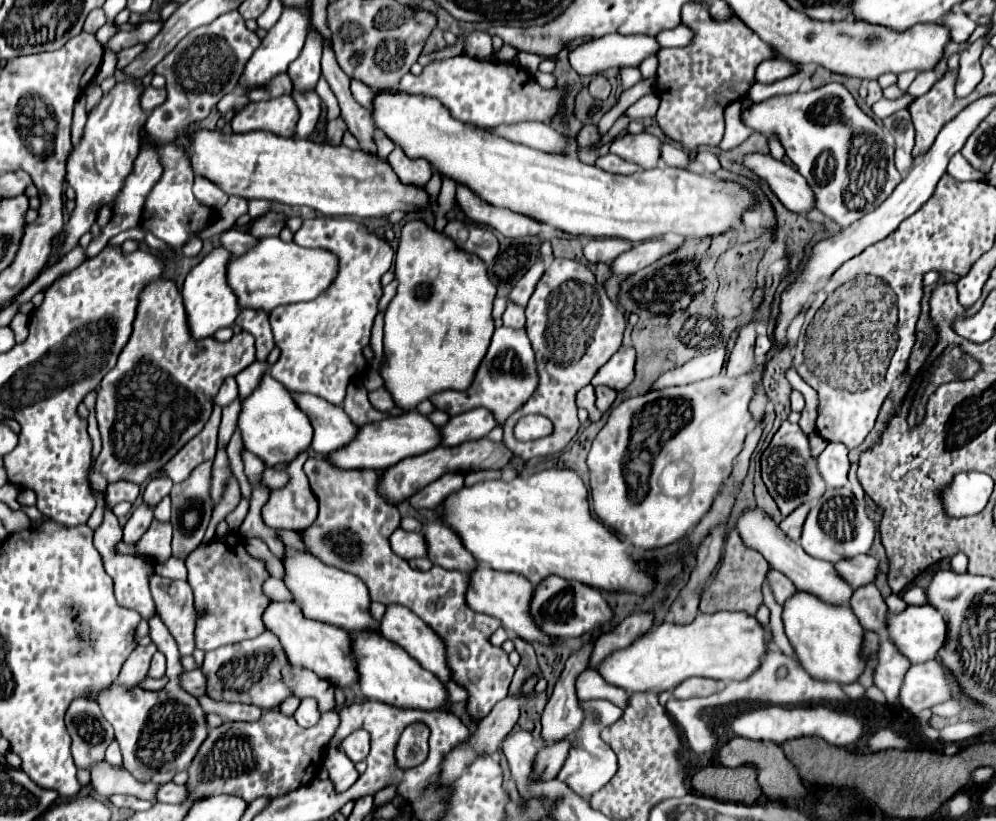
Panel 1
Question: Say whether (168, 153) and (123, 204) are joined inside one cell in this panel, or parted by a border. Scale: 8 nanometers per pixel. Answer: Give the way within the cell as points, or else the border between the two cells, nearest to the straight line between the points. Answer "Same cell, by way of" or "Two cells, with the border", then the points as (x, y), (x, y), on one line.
Two cells, with the border (139, 227), (145, 198), (151, 192), (151, 188), (161, 179), (161, 174), (163, 173), (162, 164), (159, 162), (157, 144)

